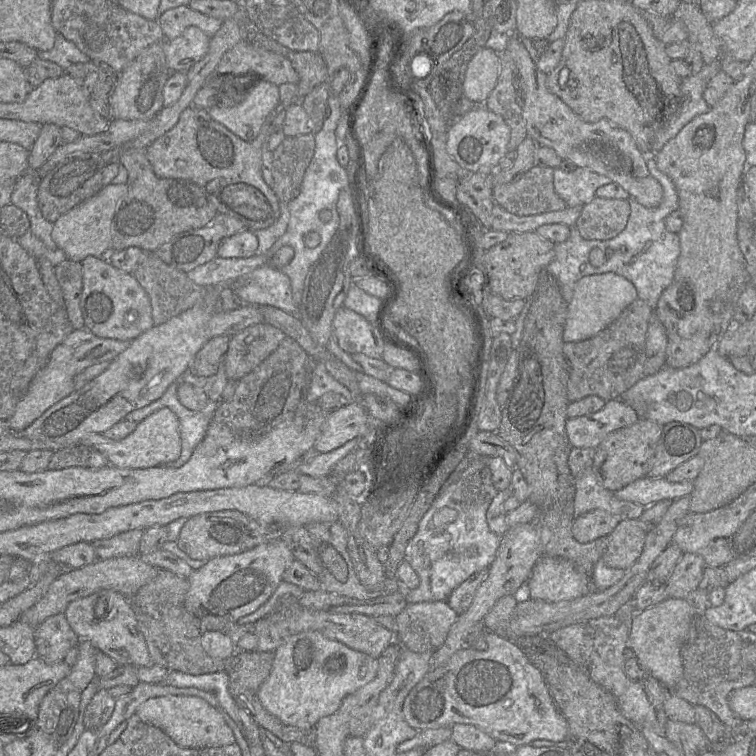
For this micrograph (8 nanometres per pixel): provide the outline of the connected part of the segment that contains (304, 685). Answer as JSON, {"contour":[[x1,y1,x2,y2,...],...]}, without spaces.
{"contour":[[306,631,289,637,274,651,274,662,267,679,258,690,262,706,281,722,302,729,315,727,324,716,337,713,343,700,371,682,378,671,378,659,326,638,318,631]]}

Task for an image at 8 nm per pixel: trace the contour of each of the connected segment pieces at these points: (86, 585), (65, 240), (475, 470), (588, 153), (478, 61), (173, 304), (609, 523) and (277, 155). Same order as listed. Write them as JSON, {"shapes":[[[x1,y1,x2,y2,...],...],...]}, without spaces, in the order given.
{"shapes":[[[139,555,97,559,92,564,76,569,64,569,51,583,45,595,31,608,26,610,19,620,35,628,50,616,65,612,70,602,97,593,101,590,114,590,132,598,138,590,151,581,158,568,145,562]],[[108,184,57,219,51,236,68,259,82,262,87,256,106,257,111,252,113,217,118,203,127,192,127,184]],[[468,451,443,484,432,506,419,522,416,534,407,545,404,561,412,566,420,578,420,585,416,589,404,588,403,595,407,603,446,601,451,592,462,582,494,562,501,537,489,529,486,512,497,493,487,465,487,457]],[[518,35,509,39,507,50,515,62,514,85,517,101,522,109,528,136,538,146,548,146,563,159,577,167,587,167,607,176,619,184,631,197,647,208,655,208,662,202,662,185,647,167,647,155,636,145,632,135,607,119,587,122,565,102,553,94,546,85,547,74,539,70]],[[484,47,468,63,463,83,464,95,475,103,485,103,495,88,500,71,498,53]],[[153,252,144,254,132,274,149,296,154,325,163,324,192,308,206,293,206,287,195,284,187,273,164,263]],[[594,509,577,515,573,521,572,534,579,543,592,542,609,536,621,519,601,509]],[[315,134,286,137,273,153,273,191,280,202,295,199,315,151]]]}

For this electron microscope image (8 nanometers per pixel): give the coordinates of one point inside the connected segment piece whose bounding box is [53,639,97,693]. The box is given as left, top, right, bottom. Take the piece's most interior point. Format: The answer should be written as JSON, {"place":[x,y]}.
{"place":[82,672]}

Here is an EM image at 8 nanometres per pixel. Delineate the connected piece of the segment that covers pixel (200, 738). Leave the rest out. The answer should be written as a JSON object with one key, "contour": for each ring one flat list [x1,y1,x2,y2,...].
{"contour":[[167,695,150,698,137,708,135,714,144,723,162,730,183,748,222,747,235,743,234,734,222,715,200,697]]}

